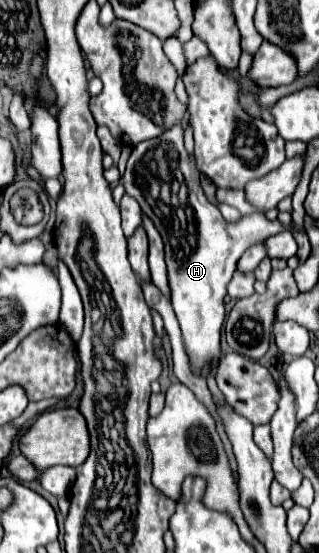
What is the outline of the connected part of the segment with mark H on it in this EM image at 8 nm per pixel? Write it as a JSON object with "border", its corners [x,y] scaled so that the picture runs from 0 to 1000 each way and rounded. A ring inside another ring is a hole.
{"border":[[[545,228],[545,235],[527,235],[527,242],[508,242],[483,253],[458,253],[458,257],[439,257],[420,264],[414,282],[401,289],[401,304],[389,311],[389,336],[395,336],[395,351],[426,358],[445,383],[483,398],[483,409],[495,412],[495,420],[514,434],[527,510],[533,510],[533,542],[539,542],[552,575],[571,593],[571,615],[577,615],[577,629],[583,629],[583,640],[596,651],[596,665],[614,680],[646,680],[652,665],[683,658],[683,651],[696,647],[690,608],[696,608],[696,586],[708,579],[702,539],[715,532],[715,514],[734,499],[746,467],[790,441],[821,438],[821,430],[840,430],[846,423],[884,420],[897,409],[884,409],[871,398],[859,398],[859,401],[834,398],[828,387],[759,391],[752,401],[715,405],[696,394],[690,380],[646,362],[646,354],[627,340],[627,311],[614,304],[614,293],[577,271],[571,228]]]}

